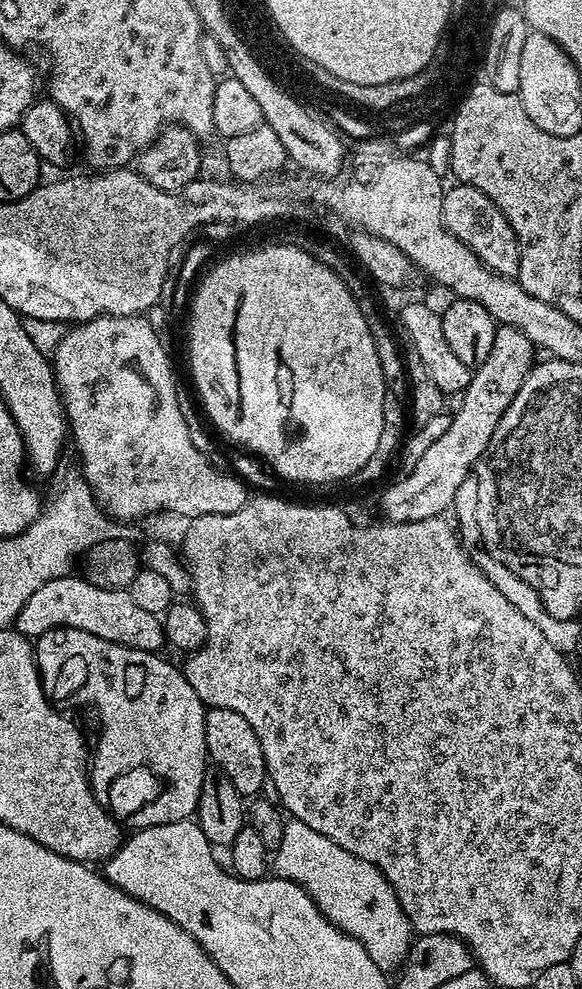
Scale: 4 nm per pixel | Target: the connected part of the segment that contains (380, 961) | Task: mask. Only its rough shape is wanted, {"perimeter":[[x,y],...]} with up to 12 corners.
{"perimeter":[[288,818],[279,879],[396,970],[414,929],[378,866]]}

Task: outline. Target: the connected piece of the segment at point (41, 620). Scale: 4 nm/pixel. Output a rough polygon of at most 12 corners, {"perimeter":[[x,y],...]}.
{"perimeter":[[80,574],[34,590],[14,628],[86,630],[155,653],[161,617]]}

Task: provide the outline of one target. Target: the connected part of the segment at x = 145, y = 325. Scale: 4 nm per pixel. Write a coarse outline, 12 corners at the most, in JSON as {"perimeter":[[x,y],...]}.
{"perimeter":[[144,314],[51,353],[78,471],[113,520],[234,514]]}

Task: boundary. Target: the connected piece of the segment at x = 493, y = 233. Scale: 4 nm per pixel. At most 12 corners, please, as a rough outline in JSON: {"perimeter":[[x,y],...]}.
{"perimeter":[[459,182],[445,191],[448,232],[491,272],[519,277],[506,214]]}

